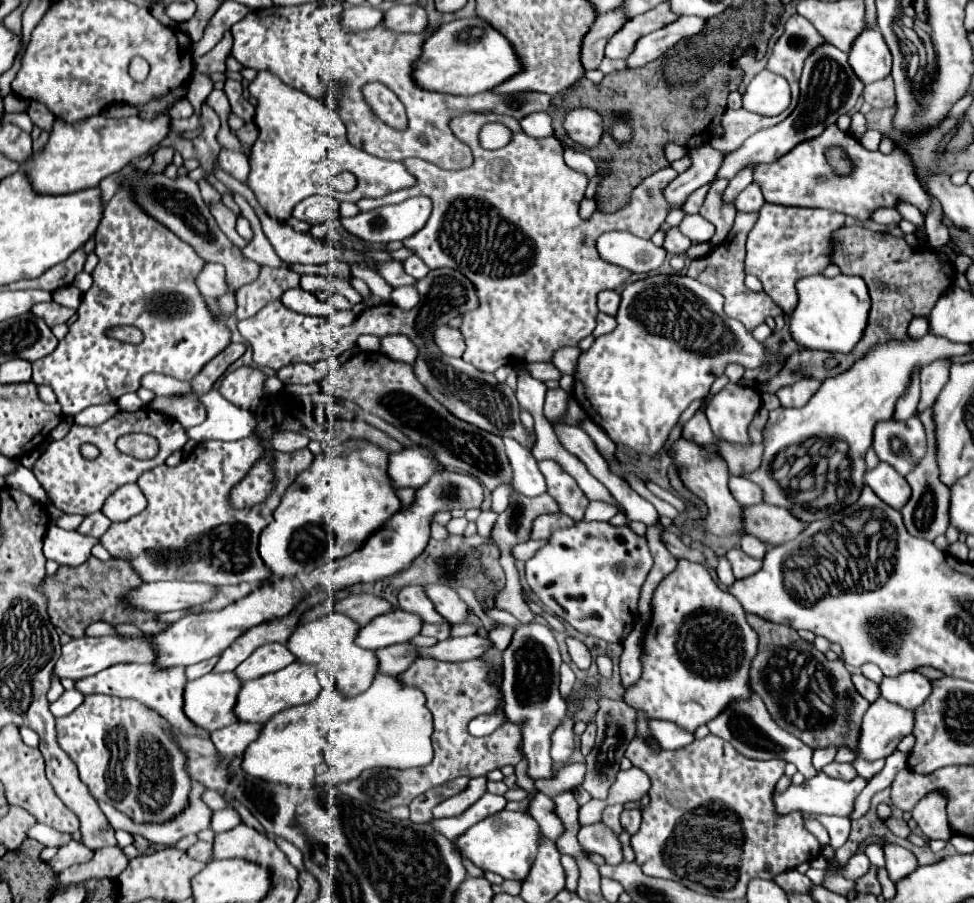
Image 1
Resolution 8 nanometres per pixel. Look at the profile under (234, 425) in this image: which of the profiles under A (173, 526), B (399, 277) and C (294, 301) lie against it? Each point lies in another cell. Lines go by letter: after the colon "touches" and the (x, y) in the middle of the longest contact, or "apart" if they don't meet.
A: touches (224, 440)
B: apart
C: apart

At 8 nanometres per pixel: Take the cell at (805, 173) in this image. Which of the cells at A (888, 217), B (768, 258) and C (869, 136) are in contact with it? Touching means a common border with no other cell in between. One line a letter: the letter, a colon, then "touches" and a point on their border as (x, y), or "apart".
A: touches (879, 207)
B: touches (806, 207)
C: touches (864, 146)

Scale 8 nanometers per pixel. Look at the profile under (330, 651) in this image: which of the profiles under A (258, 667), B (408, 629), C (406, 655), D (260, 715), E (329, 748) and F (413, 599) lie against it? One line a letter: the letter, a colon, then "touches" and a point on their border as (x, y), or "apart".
A: touches (290, 652)
B: touches (361, 646)
C: touches (377, 661)
D: touches (306, 663)
E: touches (360, 693)
F: apart

